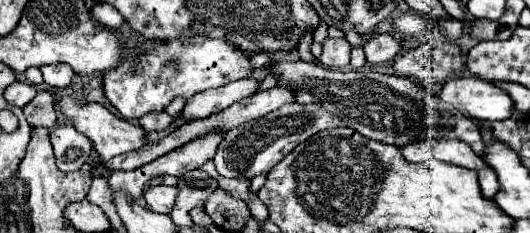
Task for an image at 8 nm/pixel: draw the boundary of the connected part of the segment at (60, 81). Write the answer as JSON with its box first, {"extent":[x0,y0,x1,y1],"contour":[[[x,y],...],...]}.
{"extent":[40,64,74,88],"contour":[[[50,64],[50,66],[40,66],[40,72],[44,76],[44,82],[50,88],[66,88],[72,82],[74,70],[66,64]]]}

